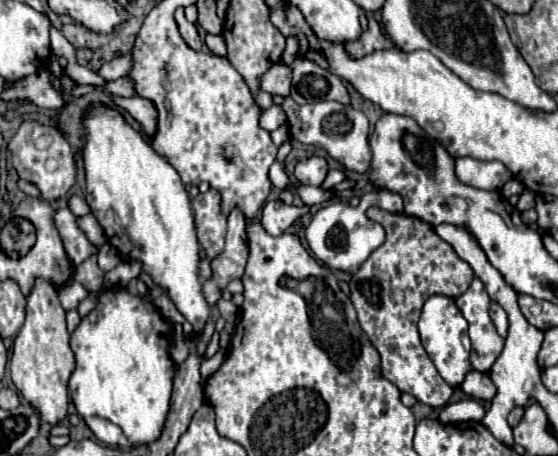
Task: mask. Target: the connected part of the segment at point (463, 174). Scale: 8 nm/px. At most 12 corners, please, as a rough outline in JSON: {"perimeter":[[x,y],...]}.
{"perimeter":[[456,158],[456,176],[482,190],[498,190],[512,178],[502,162]]}

